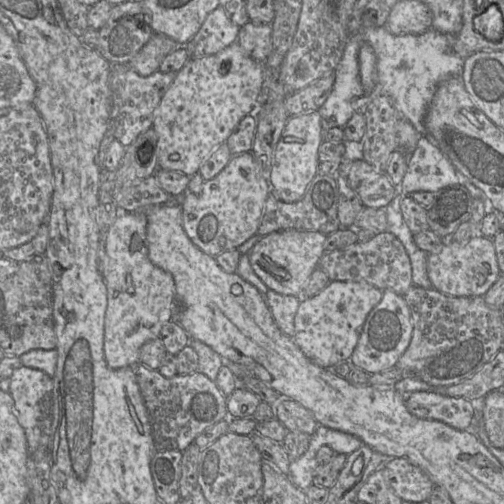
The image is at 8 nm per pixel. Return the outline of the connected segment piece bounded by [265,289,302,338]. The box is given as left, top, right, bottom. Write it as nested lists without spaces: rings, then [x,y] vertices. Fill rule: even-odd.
[[[271,289],[265,294],[265,300],[272,312],[272,316],[287,336],[294,337],[294,319],[302,296],[283,295]]]

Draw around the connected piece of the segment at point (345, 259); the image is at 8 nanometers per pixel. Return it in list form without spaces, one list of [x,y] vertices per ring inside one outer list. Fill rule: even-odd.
[[[388,231],[381,232],[367,242],[356,242],[344,249],[327,251],[319,260],[330,281],[366,281],[380,290],[390,289],[404,295],[412,283],[412,266],[403,243]]]

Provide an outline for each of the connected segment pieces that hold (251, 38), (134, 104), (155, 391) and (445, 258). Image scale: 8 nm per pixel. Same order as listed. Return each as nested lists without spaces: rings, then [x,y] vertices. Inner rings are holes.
[[[249,21],[240,27],[237,42],[251,58],[264,63],[272,50],[272,25]]]
[[[128,64],[111,65],[111,111],[109,129],[124,147],[129,146],[141,133],[152,127],[155,109],[176,77],[177,72],[159,70],[149,76],[141,76]]]
[[[142,363],[135,367],[141,395],[149,413],[156,452],[184,451],[205,429],[227,419],[227,398],[217,384],[205,374],[196,371],[187,375],[166,378]]]
[[[478,233],[466,243],[447,239],[440,252],[428,255],[427,273],[432,287],[442,293],[456,297],[483,297],[500,276],[492,238]]]

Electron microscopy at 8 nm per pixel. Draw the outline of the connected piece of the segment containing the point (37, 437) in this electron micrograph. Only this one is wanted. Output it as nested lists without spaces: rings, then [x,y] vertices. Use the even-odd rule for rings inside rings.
[[[21,366],[11,375],[9,394],[14,401],[14,411],[19,424],[25,432],[29,455],[40,446],[49,446],[51,443],[52,425],[52,390],[53,380],[39,369]]]

